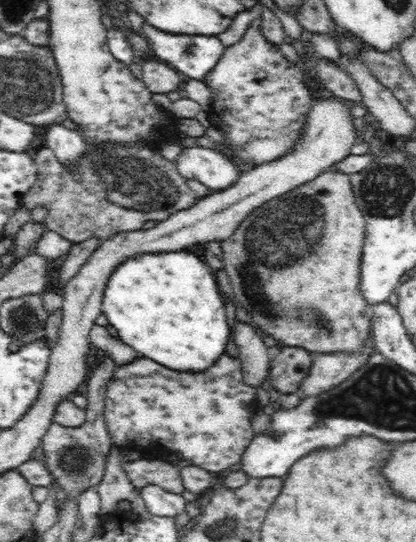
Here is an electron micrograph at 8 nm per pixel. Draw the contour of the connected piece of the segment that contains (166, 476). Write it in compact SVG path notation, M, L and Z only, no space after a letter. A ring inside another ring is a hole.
M140 459L131 464L121 464L121 468L125 469L125 476L131 479L139 492L147 483L180 495L185 489L179 470L164 459Z

